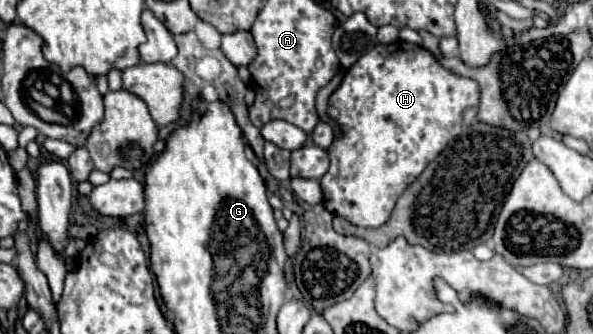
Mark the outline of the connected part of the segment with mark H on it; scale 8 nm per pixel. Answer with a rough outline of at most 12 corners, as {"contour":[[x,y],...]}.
{"contour":[[378,43],[328,115],[324,207],[384,225],[462,133],[476,81]]}

